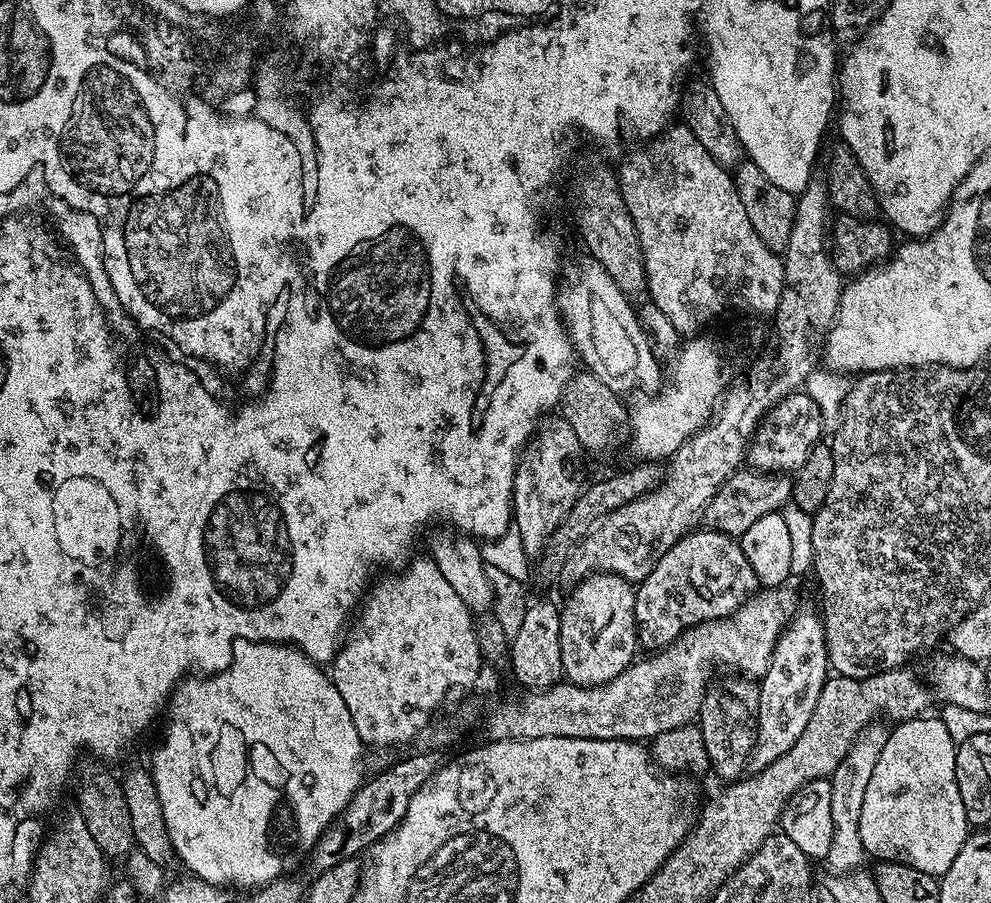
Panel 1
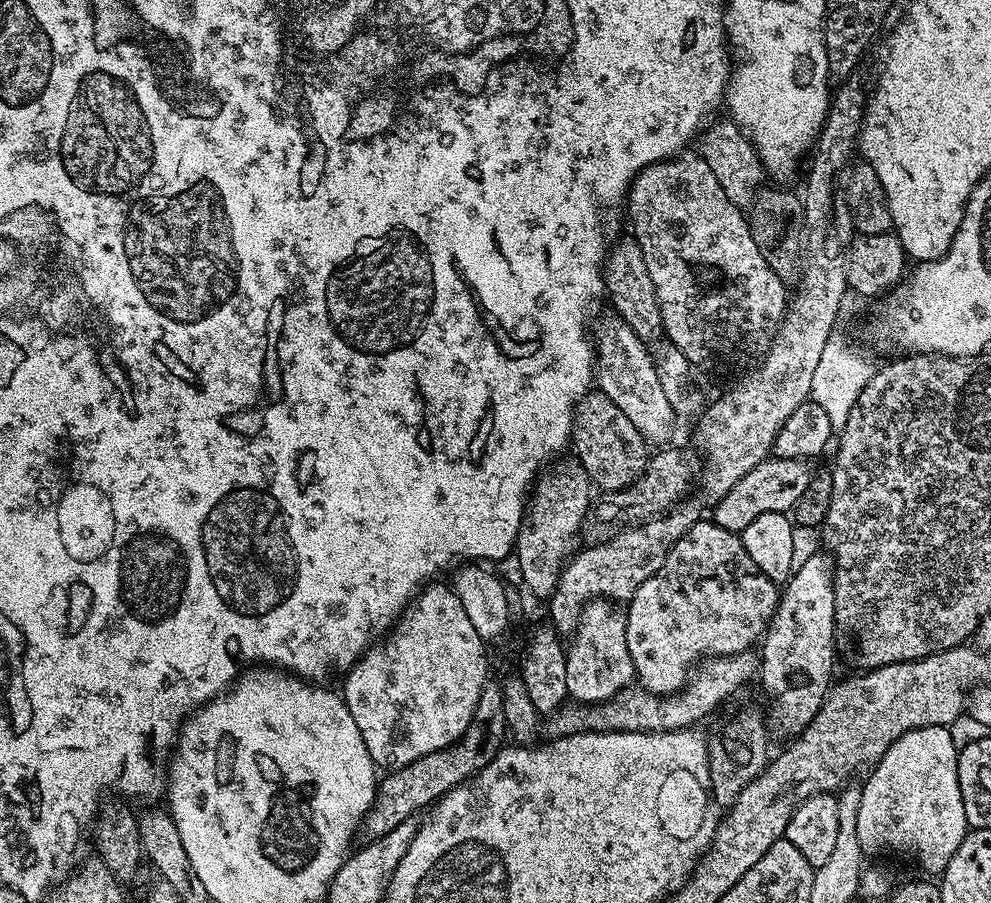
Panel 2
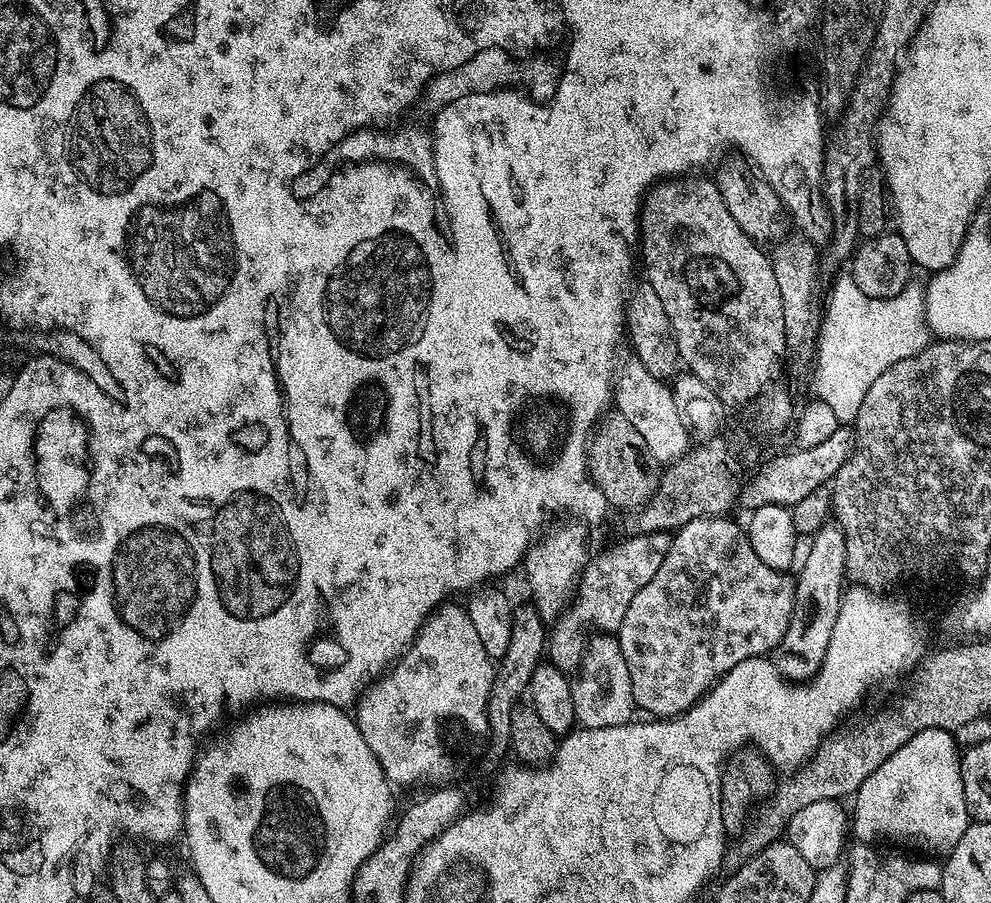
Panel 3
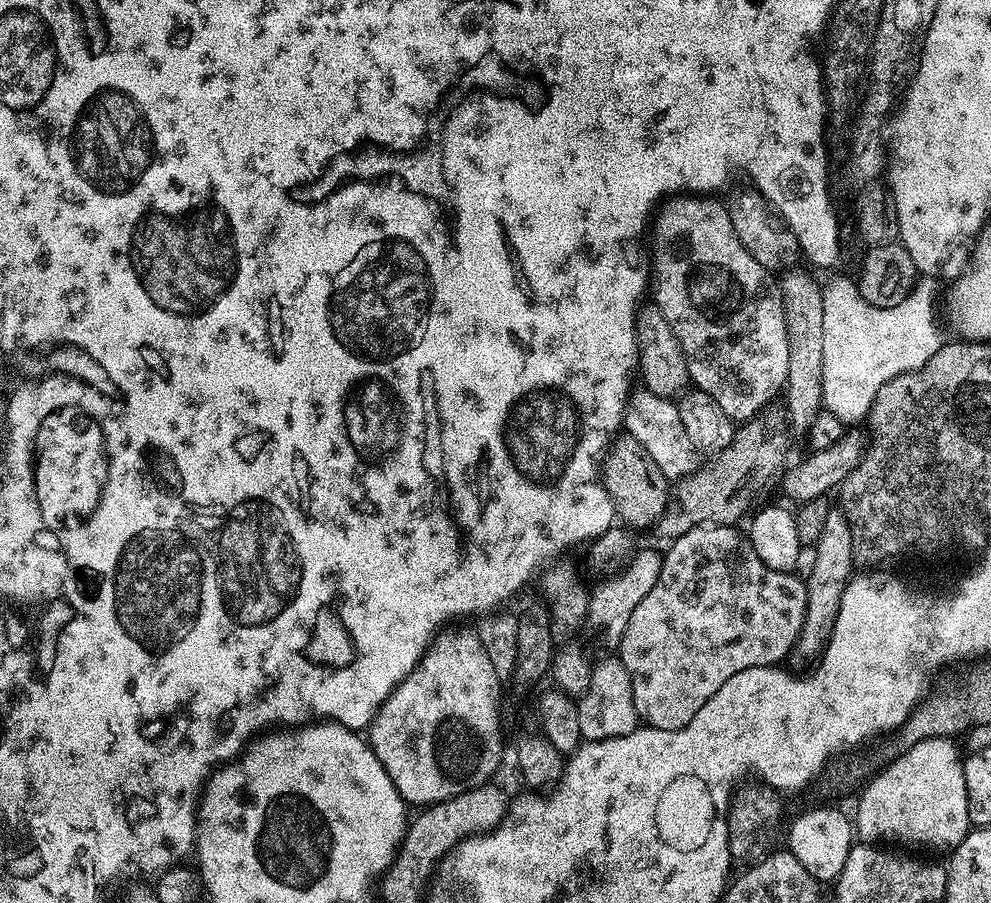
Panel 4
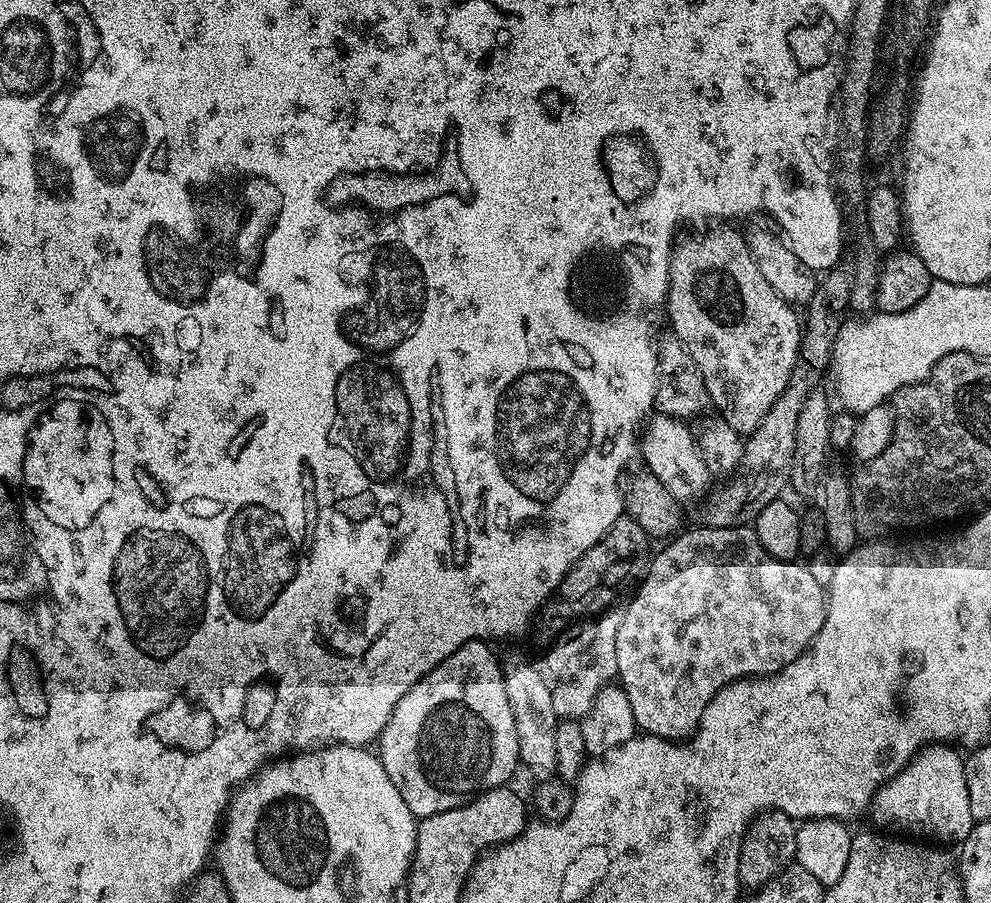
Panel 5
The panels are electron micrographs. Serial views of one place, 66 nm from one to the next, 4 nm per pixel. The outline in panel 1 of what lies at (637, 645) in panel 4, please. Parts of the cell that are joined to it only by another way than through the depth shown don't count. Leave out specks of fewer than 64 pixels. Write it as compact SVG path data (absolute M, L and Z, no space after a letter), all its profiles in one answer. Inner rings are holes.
M705 527L704 532L693 530L678 541L660 561L650 570L650 574L639 581L634 602L634 618L638 633L638 644L641 649L661 650L673 644L685 630L707 620L720 620L724 616L732 616L745 604L749 596L758 591L756 575L746 562L746 554L742 554L742 546L735 536L727 536L714 528Z

